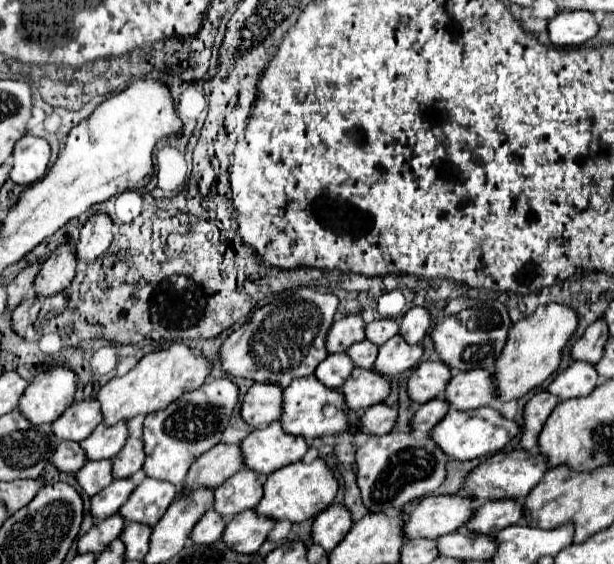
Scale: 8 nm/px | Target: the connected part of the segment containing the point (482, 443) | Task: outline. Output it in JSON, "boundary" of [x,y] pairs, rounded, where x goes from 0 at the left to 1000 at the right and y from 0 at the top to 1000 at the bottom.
{"boundary":[[[787,720],[761,730],[748,730],[735,723],[728,738],[705,759],[702,773],[721,794],[725,805],[744,816],[770,816],[770,812],[787,812],[813,801],[826,784],[832,784],[845,770],[845,762],[849,755],[839,745],[826,745],[809,723],[800,723],[800,720]]]}

